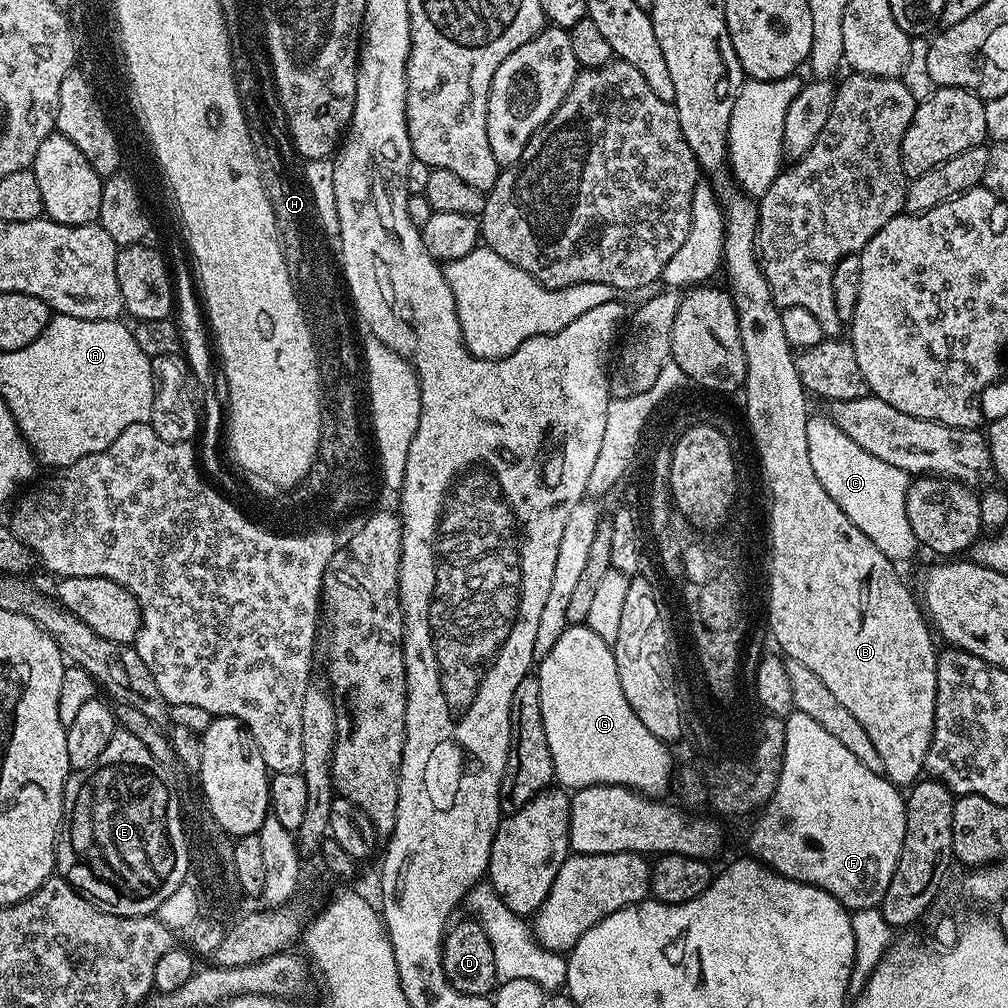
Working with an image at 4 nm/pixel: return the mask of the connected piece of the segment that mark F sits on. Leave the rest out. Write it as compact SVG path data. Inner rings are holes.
M793 710L783 717L783 722L785 753L782 758L782 770L774 794L769 798L767 804L759 809L758 815L755 817L757 820L753 822L752 829L748 832L748 848L752 851L749 853L780 876L826 890L834 898L838 898L838 902L849 910L879 906L886 894L886 886L890 886L890 878L894 878L898 854L902 850L902 842L906 834L908 810L901 789L893 784L887 776L869 770L867 766L862 766L862 762L858 762L858 758L854 758L854 754L850 754L850 750L846 750L846 746L842 746L842 742L838 742L838 738L834 738L834 734L827 732L823 726L818 726L818 722L814 722L814 718L808 717L807 714Z

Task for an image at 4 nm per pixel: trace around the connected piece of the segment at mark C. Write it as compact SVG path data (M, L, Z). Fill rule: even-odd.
M809 415L806 426L806 446L810 446L814 474L822 482L826 494L838 502L840 509L886 554L893 562L901 562L908 552L917 551L916 535L908 528L906 514L906 494L910 483L909 473L900 472L898 466L884 464L882 458L874 458L874 454L866 454L827 415Z

